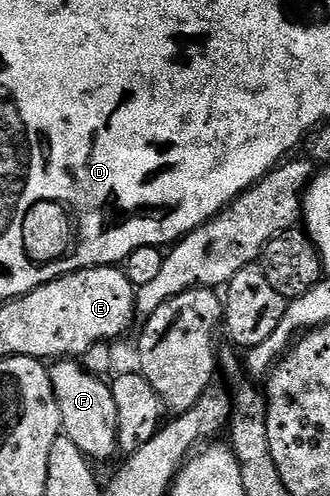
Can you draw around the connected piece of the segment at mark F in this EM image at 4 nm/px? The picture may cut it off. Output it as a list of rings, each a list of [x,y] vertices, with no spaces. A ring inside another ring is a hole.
[[[59,361],[50,368],[51,372],[51,384],[53,385],[53,393],[57,397],[57,405],[61,409],[61,421],[63,422],[62,434],[69,437],[69,441],[73,441],[73,445],[77,445],[77,449],[81,449],[81,453],[86,455],[88,459],[92,461],[98,461],[98,459],[111,459],[114,455],[117,455],[119,451],[119,410],[117,409],[117,401],[113,397],[110,386],[104,382],[100,376],[91,375],[83,367],[82,362],[79,361]]]

